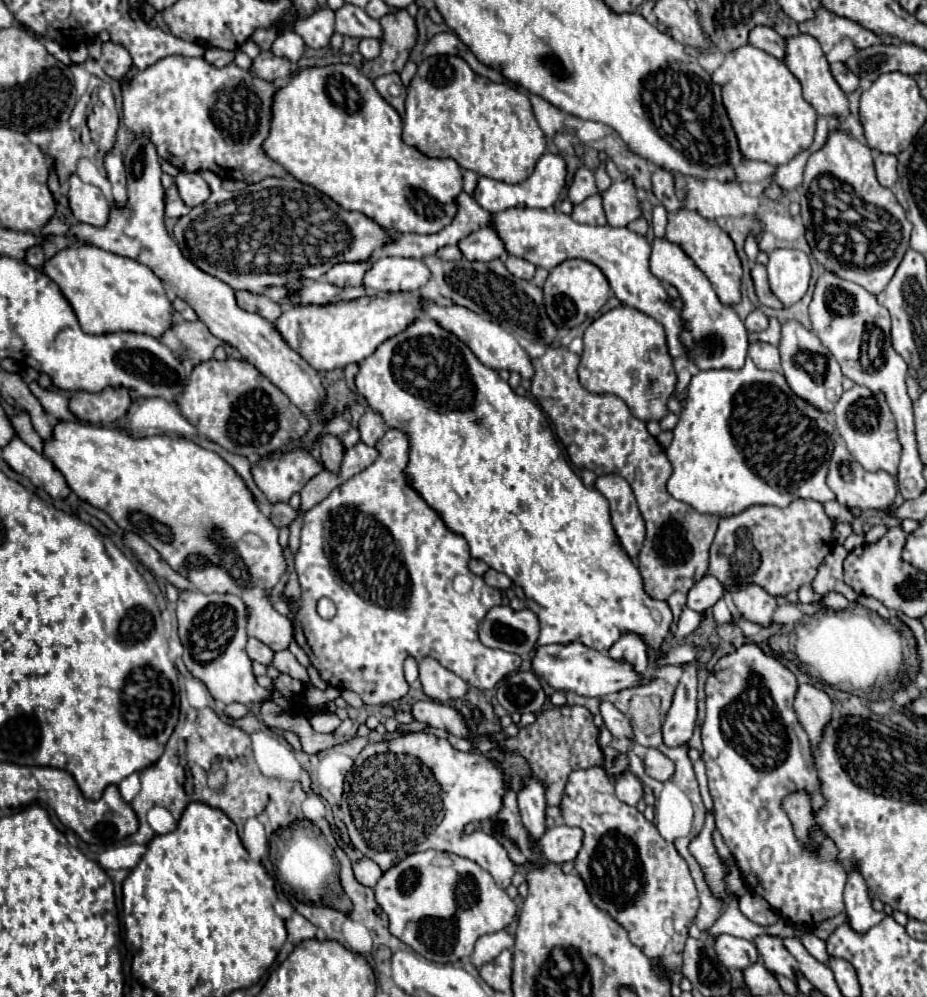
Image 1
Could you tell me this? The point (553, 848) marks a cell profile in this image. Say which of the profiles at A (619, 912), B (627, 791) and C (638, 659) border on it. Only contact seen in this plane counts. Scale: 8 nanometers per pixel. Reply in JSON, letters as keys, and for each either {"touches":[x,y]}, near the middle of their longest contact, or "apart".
{"A":{"touches":[583,837]},"B":"apart","C":"apart"}

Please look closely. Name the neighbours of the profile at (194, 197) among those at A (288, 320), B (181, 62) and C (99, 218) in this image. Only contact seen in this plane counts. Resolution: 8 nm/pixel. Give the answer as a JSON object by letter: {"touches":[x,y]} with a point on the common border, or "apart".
{"A":"apart","B":{"touches":[190,172]},"C":"apart"}

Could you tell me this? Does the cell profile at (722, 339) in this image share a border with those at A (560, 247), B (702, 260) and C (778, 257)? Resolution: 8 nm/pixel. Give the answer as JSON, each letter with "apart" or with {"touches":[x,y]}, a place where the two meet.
{"A":{"touches":[651,269]},"B":{"touches":[699,270]},"C":"apart"}

